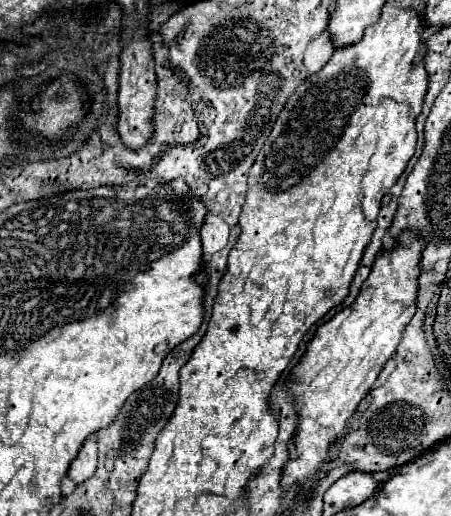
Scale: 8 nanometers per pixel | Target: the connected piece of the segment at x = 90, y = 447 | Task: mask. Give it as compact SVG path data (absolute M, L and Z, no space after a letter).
M86 438L86 442L82 444L78 456L72 460L70 468L68 468L68 476L80 484L84 480L88 480L94 472L96 472L96 462L98 462L98 450L96 450L96 442L94 438Z

